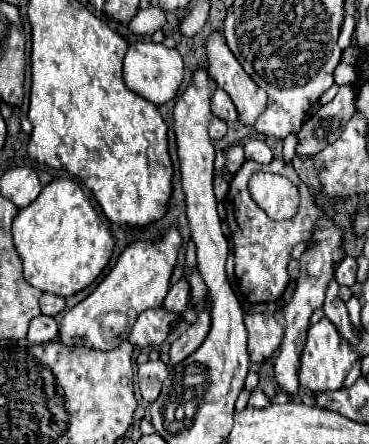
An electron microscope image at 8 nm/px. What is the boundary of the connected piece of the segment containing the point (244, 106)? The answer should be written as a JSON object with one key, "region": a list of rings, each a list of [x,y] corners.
{"region":[[[214,32],[208,38],[208,74],[234,102],[238,120],[246,126],[254,126],[258,114],[266,110],[266,92],[254,84],[254,80],[242,70],[240,62],[228,50],[224,38]]]}

